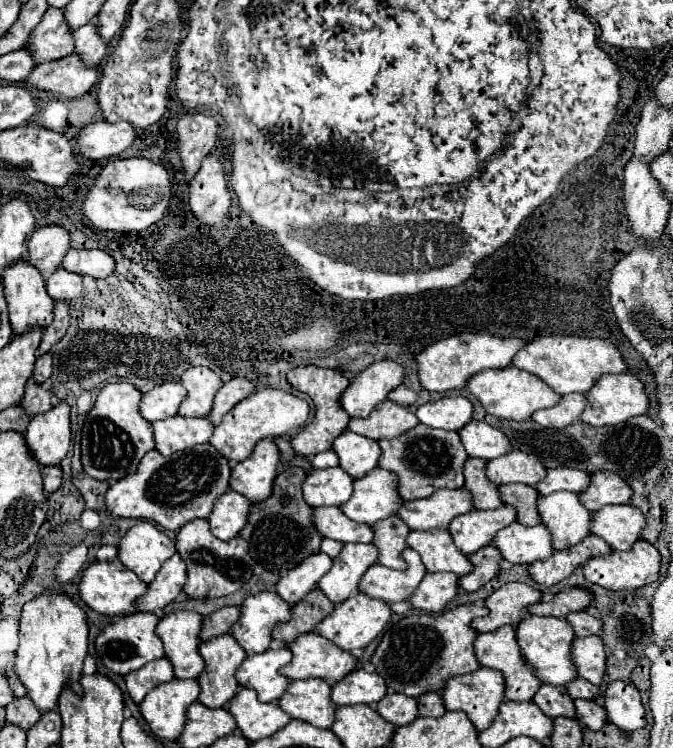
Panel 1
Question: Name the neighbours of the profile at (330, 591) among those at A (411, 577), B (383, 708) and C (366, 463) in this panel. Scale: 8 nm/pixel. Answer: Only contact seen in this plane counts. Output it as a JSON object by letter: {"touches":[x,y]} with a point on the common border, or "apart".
{"A":{"touches":[363,575]},"B":"apart","C":"apart"}

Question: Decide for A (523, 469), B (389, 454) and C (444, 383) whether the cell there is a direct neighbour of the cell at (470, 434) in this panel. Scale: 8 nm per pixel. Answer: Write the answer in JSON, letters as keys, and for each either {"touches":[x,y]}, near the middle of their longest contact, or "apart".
{"A":{"touches":[499,455]},"B":{"touches":[462,445]},"C":"apart"}

